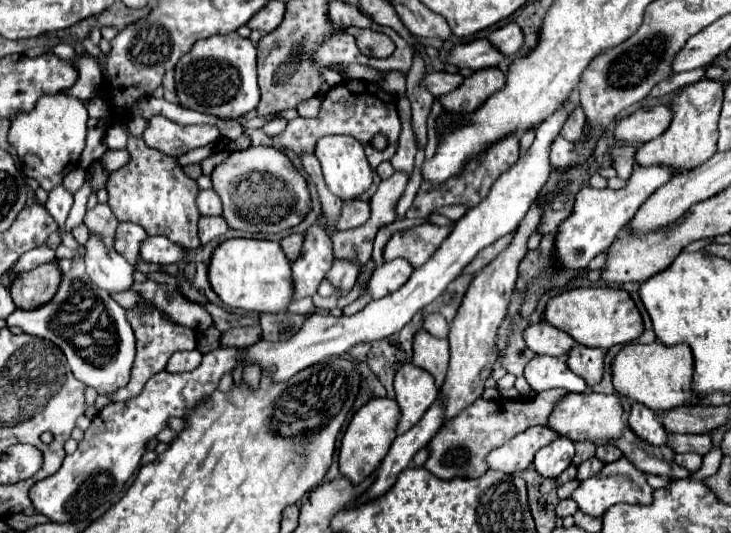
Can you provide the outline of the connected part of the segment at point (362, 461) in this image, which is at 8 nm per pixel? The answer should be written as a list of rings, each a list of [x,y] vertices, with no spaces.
[[[374,397],[366,405],[362,405],[350,419],[340,443],[340,473],[348,477],[354,485],[362,483],[370,473],[374,473],[382,463],[382,459],[386,457],[392,441],[396,439],[398,421],[400,421],[400,407],[396,405],[394,399]]]

